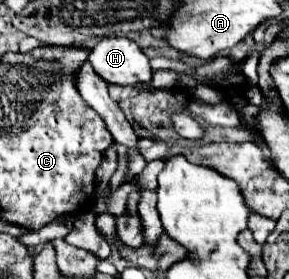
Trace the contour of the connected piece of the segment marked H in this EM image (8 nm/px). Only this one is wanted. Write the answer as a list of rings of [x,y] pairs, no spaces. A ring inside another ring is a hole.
[[[127,36],[103,38],[91,52],[89,62],[109,84],[135,86],[151,80],[153,70],[143,50]]]

